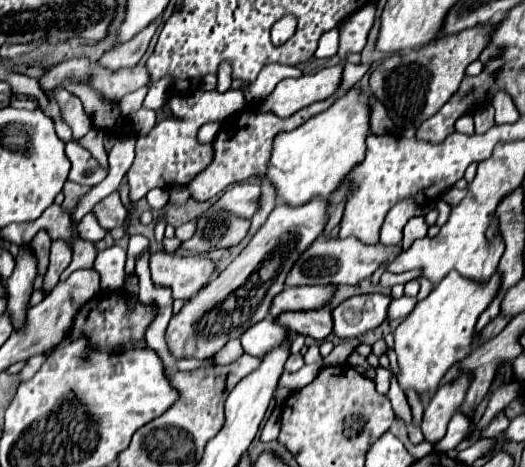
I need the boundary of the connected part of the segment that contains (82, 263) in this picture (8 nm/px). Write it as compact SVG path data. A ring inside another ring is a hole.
M71 240L71 248L73 248L73 260L71 264L65 268L61 280L65 280L71 272L79 270L79 268L91 268L93 266L93 260L97 256L97 250L93 246L93 242L87 242L87 240Z

